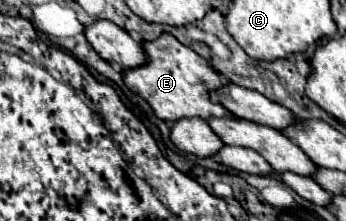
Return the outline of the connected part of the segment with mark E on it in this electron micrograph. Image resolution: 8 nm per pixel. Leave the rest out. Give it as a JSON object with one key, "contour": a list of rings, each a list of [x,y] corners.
{"contour":[[[162,34],[158,40],[144,42],[144,48],[150,56],[150,62],[140,68],[126,70],[124,82],[132,92],[148,100],[148,104],[152,106],[158,118],[166,122],[176,122],[178,118],[190,118],[190,116],[200,116],[204,120],[208,120],[210,116],[212,118],[236,118],[222,104],[216,104],[210,100],[210,94],[220,90],[228,82],[202,56],[198,56],[188,46],[180,44],[170,34]]]}

